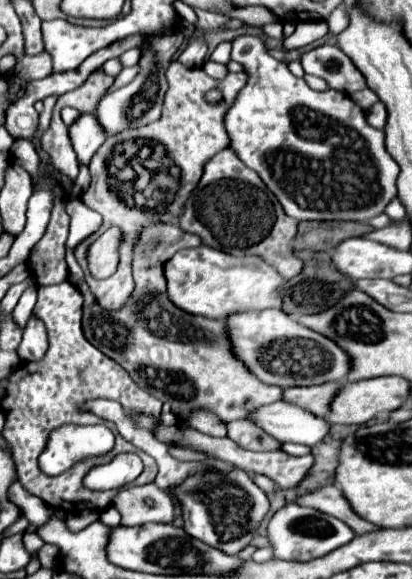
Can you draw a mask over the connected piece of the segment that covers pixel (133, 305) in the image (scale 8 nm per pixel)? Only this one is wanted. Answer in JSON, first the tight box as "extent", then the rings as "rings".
{"extent":[67,223,283,451],"rings":[[[155,223],[147,227],[135,247],[133,259],[133,277],[135,277],[135,295],[121,311],[105,311],[95,301],[89,291],[81,267],[73,257],[73,251],[67,251],[69,281],[85,297],[83,303],[83,331],[85,337],[107,357],[117,361],[139,387],[147,389],[161,401],[171,401],[175,413],[187,415],[191,409],[211,409],[215,411],[229,429],[229,439],[239,443],[239,447],[249,451],[277,451],[281,443],[271,439],[263,429],[259,429],[249,419],[243,419],[251,411],[271,405],[283,399],[283,387],[265,385],[259,381],[245,363],[233,353],[231,341],[227,339],[227,323],[207,317],[189,315],[177,309],[167,297],[164,263],[171,259],[179,249],[199,247],[201,239],[197,235],[185,233],[173,223]]]}

